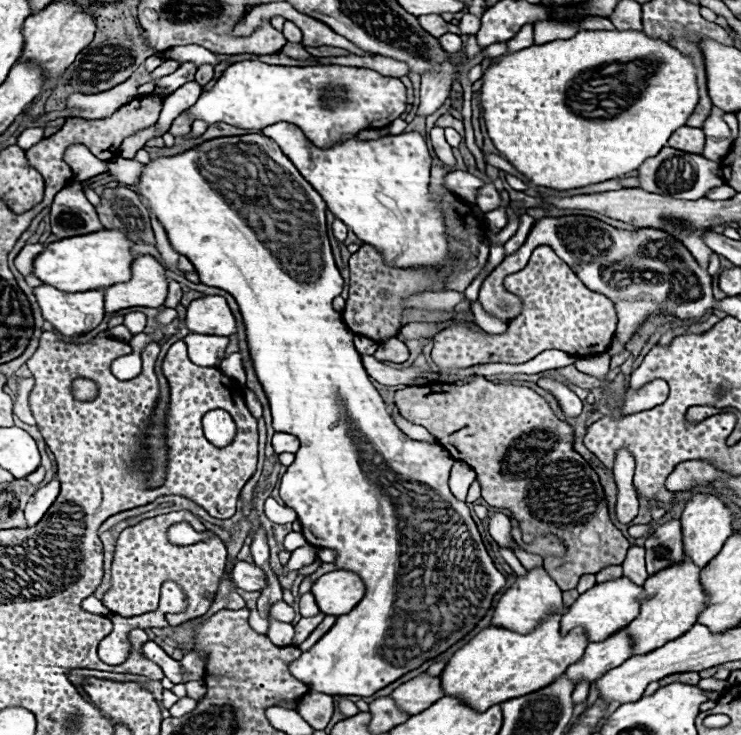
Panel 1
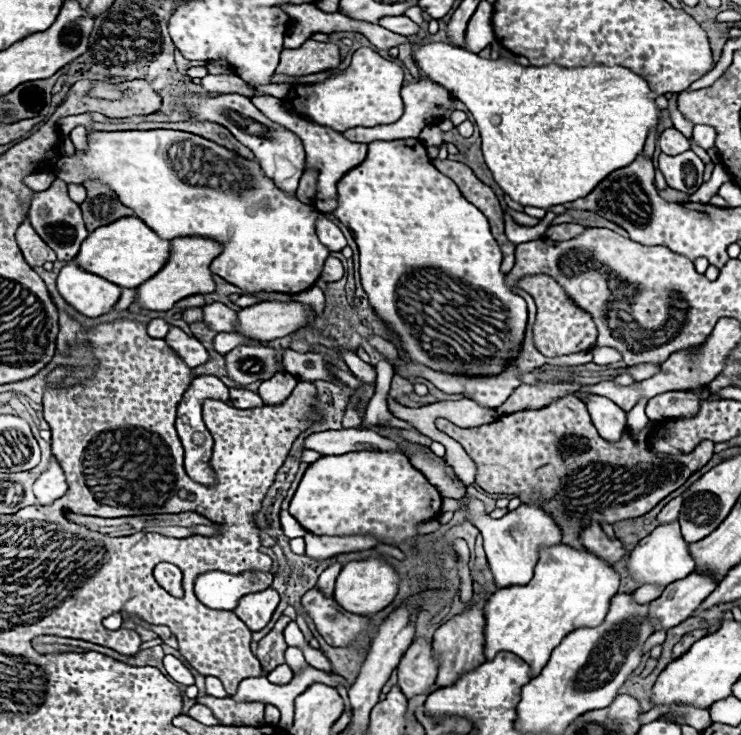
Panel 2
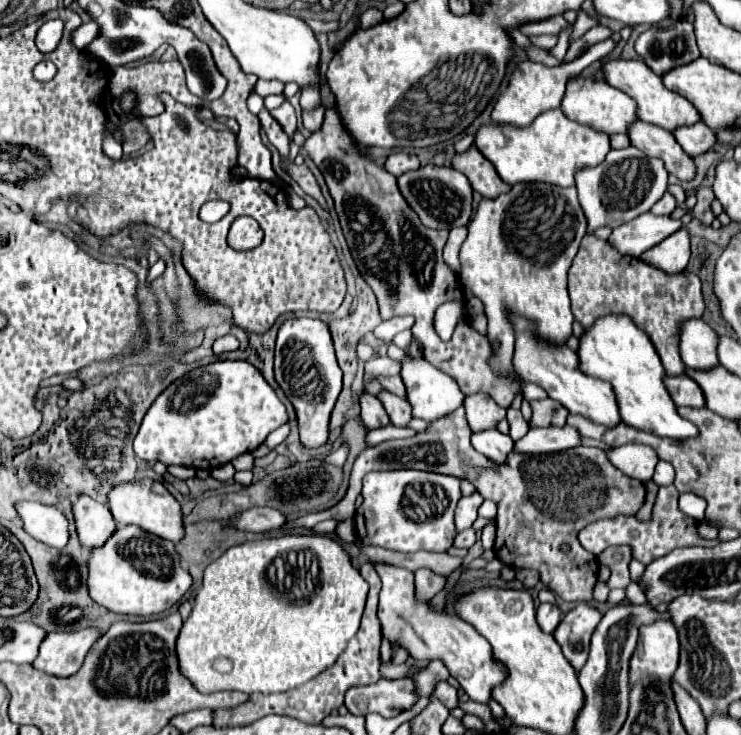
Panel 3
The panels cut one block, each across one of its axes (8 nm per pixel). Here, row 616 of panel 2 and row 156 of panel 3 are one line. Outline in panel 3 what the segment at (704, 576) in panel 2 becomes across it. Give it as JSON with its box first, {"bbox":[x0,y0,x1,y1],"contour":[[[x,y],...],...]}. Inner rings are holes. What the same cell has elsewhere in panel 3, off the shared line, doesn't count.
{"bbox":[628,120,694,180],"contour":[[[636,120],[630,124],[628,132],[630,144],[638,150],[646,152],[646,156],[654,156],[664,160],[666,170],[670,174],[676,174],[680,180],[692,180],[694,178],[694,162],[692,158],[676,144],[674,136],[654,124],[646,124],[642,120]]]}

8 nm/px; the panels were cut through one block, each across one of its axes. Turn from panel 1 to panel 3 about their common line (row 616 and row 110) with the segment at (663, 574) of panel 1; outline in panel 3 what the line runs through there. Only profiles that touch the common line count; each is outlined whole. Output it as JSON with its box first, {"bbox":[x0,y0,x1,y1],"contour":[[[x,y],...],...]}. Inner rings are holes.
{"bbox":[600,58,700,132],"contour":[[[604,58],[602,66],[600,66],[606,82],[618,90],[622,90],[624,94],[628,94],[636,106],[638,106],[638,118],[650,124],[656,124],[668,132],[672,132],[678,126],[686,126],[686,124],[696,124],[700,122],[700,114],[698,110],[680,94],[674,94],[672,90],[664,88],[662,80],[658,74],[654,74],[642,60],[624,60],[624,58]]]}

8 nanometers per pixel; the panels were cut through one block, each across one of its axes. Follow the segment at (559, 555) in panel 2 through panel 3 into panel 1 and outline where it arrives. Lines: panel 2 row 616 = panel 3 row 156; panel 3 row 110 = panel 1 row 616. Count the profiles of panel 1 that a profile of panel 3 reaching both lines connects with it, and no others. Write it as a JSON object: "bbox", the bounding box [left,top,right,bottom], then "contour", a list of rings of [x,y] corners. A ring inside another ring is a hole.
{"bbox":[442,606,588,712],"contour":[[[566,606],[554,614],[550,614],[550,618],[546,618],[546,622],[538,624],[530,634],[518,634],[514,630],[504,630],[498,626],[488,626],[484,630],[480,630],[466,646],[462,646],[446,664],[444,672],[442,672],[442,688],[448,696],[458,696],[460,700],[468,702],[468,706],[472,706],[478,712],[488,710],[494,704],[502,704],[504,700],[510,698],[520,698],[522,694],[530,694],[530,690],[540,690],[542,686],[548,686],[550,682],[554,682],[560,674],[566,672],[566,666],[572,666],[574,662],[578,662],[578,658],[582,658],[586,646],[588,646],[588,638],[584,630],[570,630],[570,634],[560,634],[560,618],[564,614]]]}

